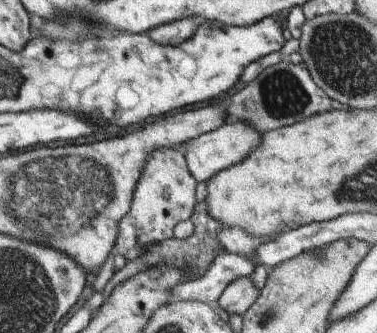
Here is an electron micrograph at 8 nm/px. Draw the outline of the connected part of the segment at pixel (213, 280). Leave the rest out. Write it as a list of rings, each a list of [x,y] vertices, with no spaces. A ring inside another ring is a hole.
[[[223,252],[212,260],[202,276],[178,283],[171,288],[172,301],[199,300],[216,302],[225,286],[236,277],[250,275],[253,263],[240,255]]]

